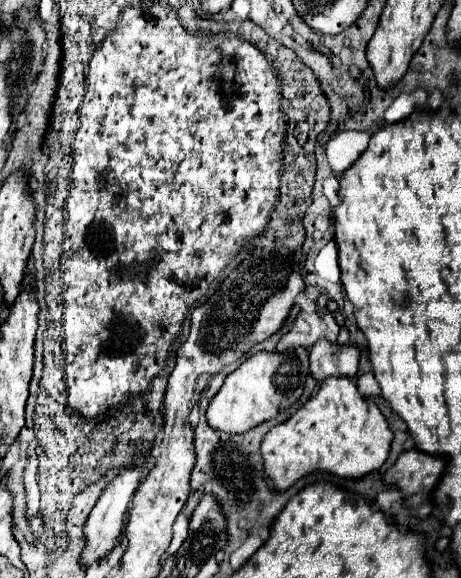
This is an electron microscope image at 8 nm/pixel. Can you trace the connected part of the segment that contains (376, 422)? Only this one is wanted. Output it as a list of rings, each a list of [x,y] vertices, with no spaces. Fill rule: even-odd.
[[[327,378],[315,396],[309,398],[309,402],[299,408],[287,422],[271,428],[261,444],[263,454],[263,472],[273,482],[273,488],[277,492],[285,492],[291,488],[297,480],[305,478],[313,472],[329,472],[339,478],[353,478],[359,480],[375,470],[379,470],[387,456],[389,456],[389,444],[391,444],[391,430],[387,426],[387,420],[379,412],[379,408],[371,400],[363,400],[357,392],[357,386],[351,378]]]

